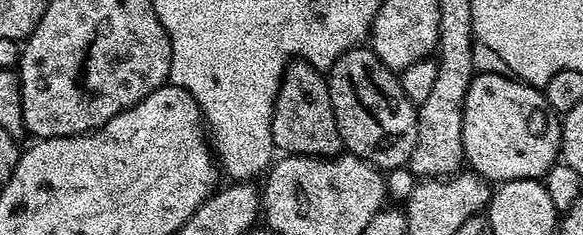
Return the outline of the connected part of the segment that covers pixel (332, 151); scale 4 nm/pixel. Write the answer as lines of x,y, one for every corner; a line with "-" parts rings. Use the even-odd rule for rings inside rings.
294,60
286,66
273,105
271,136
274,147
285,156
301,154
305,158
335,158
342,153
339,124
335,124
326,75
309,62

